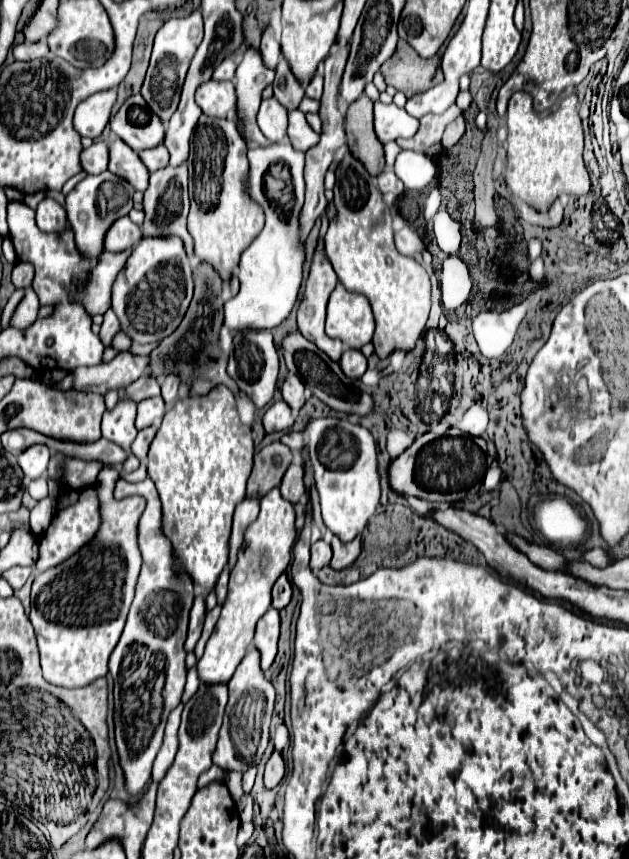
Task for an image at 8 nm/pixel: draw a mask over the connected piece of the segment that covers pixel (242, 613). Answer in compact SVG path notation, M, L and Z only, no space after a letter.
M272 489L260 499L260 515L246 529L244 549L240 551L238 563L230 573L230 587L222 607L222 615L214 627L214 633L210 635L206 643L206 651L202 659L198 661L200 681L226 683L230 681L230 675L234 675L234 669L238 667L248 645L252 643L256 621L268 611L272 603L272 597L270 597L272 585L292 561L292 549L298 539L294 519L296 519L294 505L282 499L278 489Z

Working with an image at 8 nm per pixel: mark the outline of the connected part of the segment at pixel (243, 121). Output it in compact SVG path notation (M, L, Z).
M250 49L244 55L244 61L236 69L236 93L238 93L238 111L236 111L236 125L242 137L258 147L266 147L268 141L264 139L256 115L260 107L262 91L274 83L274 71L264 67L262 57L258 51Z

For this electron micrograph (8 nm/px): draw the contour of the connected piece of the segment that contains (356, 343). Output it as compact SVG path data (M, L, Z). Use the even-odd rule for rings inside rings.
M338 283L328 301L326 333L342 339L346 347L352 349L360 349L372 341L374 317L368 299L360 293L346 291L346 287Z

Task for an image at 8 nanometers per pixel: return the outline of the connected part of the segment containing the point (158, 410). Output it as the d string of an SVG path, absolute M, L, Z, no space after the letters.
M150 397L146 401L138 403L138 415L136 415L136 429L144 429L148 425L154 425L164 415L164 401L162 397Z

